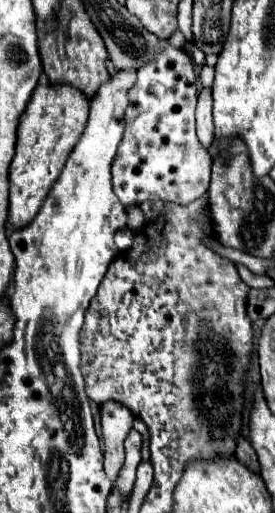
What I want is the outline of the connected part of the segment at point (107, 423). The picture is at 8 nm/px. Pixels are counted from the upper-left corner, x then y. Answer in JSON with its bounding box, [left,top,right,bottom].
[101,401,133,481]

